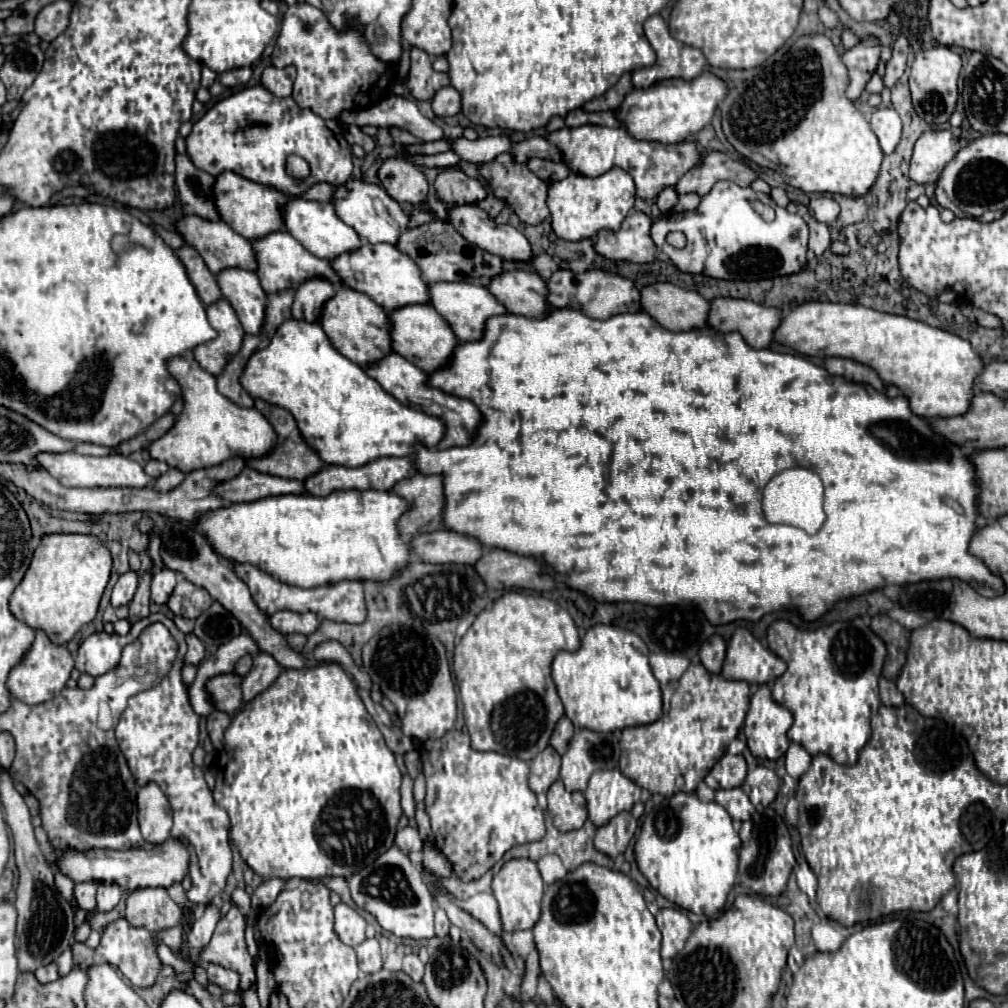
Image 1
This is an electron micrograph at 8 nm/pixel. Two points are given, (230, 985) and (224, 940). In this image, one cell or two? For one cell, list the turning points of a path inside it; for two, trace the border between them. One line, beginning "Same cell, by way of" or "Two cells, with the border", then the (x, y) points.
Two cells, with the border (204, 963), (215, 963), (226, 969), (236, 971), (240, 976), (239, 992)

